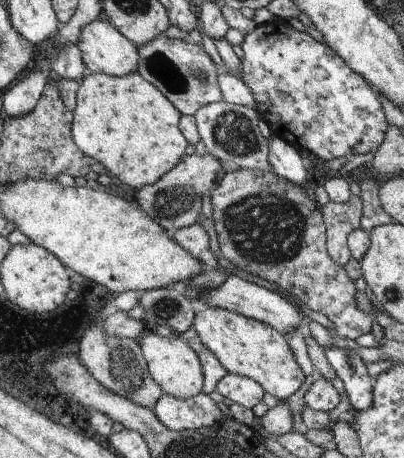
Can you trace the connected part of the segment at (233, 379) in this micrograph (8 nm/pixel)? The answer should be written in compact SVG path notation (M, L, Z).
M227 373L220 380L216 391L239 406L252 409L264 400L265 390L260 383L249 377Z

